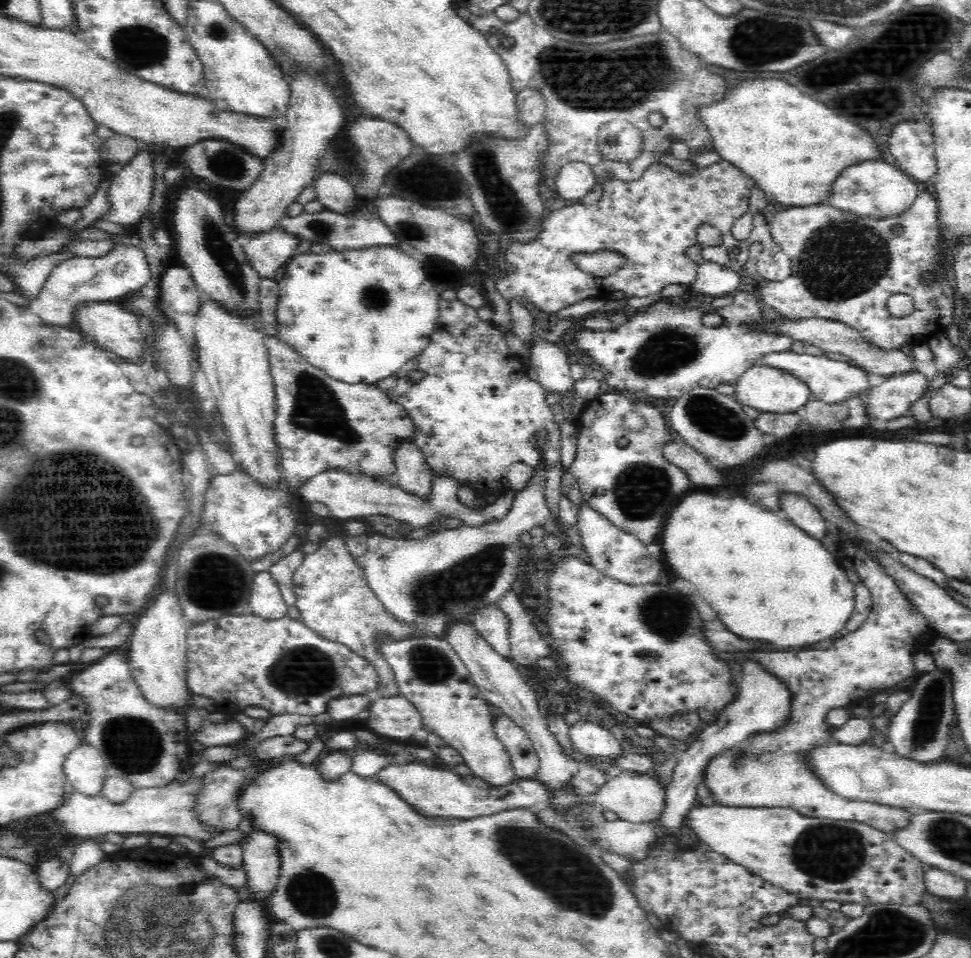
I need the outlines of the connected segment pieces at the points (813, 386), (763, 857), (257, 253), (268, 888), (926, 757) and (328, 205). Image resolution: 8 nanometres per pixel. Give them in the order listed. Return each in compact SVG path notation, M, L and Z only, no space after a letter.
M784 351L768 354L758 365L778 367L791 372L792 375L799 376L809 387L813 398L826 403L846 402L848 398L852 398L852 396L870 388L868 372L864 372L862 368L852 365L848 360L834 355L810 356Z
M718 804L692 807L685 818L688 828L712 851L748 868L764 881L797 894L800 899L837 901L841 904L854 902L864 907L884 904L914 906L922 900L922 894L927 892L925 864L896 843L895 838L878 829L869 828L862 822L808 817L790 808L758 810Z
M274 227L272 232L258 234L245 240L242 248L246 259L260 278L278 278L284 266L294 256L299 243L300 240L296 237Z
M254 828L243 845L243 867L246 871L247 890L262 895L274 894L282 863L280 838Z
M935 668L932 672L917 674L912 686L911 697L904 702L898 712L891 718L889 732L886 734L888 747L896 754L904 758L915 759L916 762L934 762L943 759L945 749L949 744L949 731L952 726L952 677L945 672Z
M317 174L313 180L316 198L326 209L332 212L346 212L354 206L356 191L354 186L348 184L344 177L338 174Z

